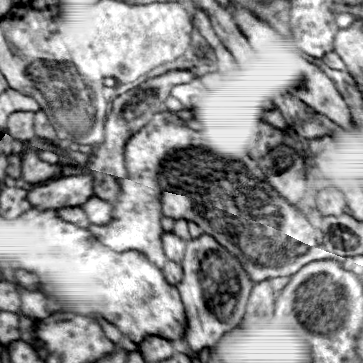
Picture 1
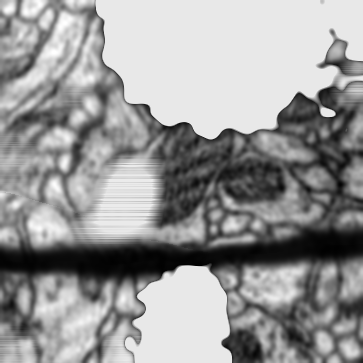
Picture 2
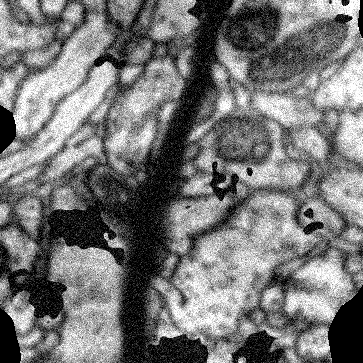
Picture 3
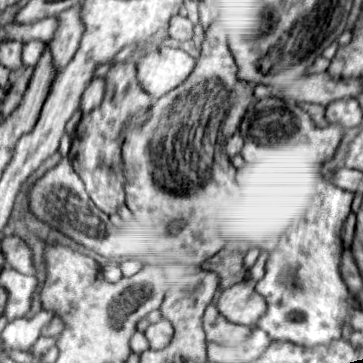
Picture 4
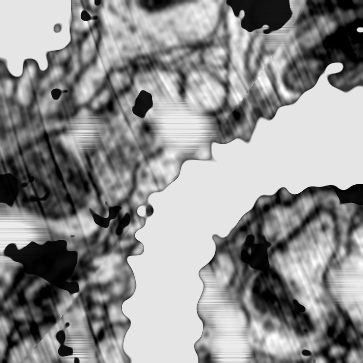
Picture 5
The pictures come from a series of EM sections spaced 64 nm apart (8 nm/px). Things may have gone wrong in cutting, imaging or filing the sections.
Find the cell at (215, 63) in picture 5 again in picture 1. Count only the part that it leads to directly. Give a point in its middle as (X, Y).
(329, 202)

